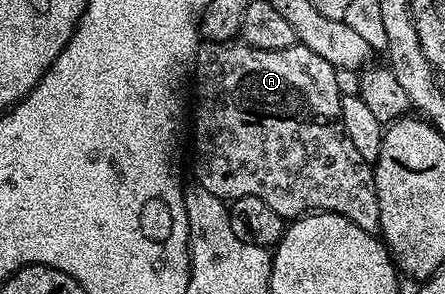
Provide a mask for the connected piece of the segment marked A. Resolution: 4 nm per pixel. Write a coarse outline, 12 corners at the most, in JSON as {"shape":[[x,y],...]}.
{"shape":[[196,51],[195,176],[379,232],[335,67]]}

